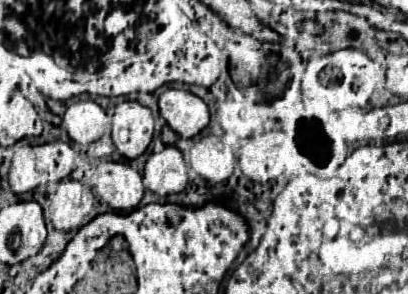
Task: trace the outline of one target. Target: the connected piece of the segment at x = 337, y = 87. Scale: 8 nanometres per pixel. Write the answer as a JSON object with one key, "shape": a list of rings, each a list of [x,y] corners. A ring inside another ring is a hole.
{"shape":[[[338,50],[332,54],[326,54],[322,58],[314,58],[308,62],[306,74],[304,74],[304,96],[306,96],[306,118],[324,118],[330,112],[340,112],[344,108],[360,108],[366,106],[374,92],[376,80],[374,80],[374,68],[372,60],[360,52],[360,50]]]}

